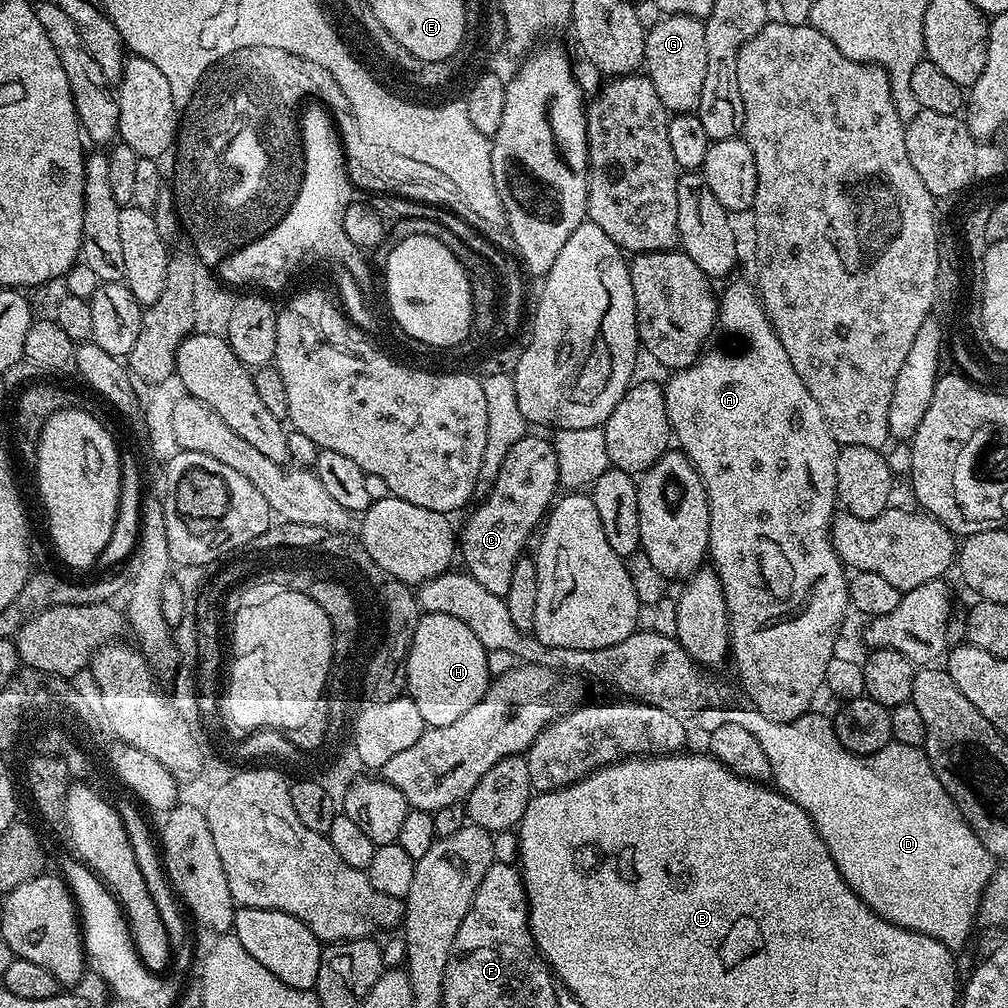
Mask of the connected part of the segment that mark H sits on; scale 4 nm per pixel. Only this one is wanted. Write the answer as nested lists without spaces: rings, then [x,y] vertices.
[[[424,612],[418,622],[418,630],[414,630],[412,645],[408,651],[408,687],[407,695],[411,696],[414,706],[422,713],[425,725],[430,728],[450,726],[457,718],[462,718],[466,710],[486,694],[490,683],[488,670],[488,649],[478,642],[474,630],[466,626],[466,622],[458,622],[458,618],[450,618],[450,614],[434,614]]]

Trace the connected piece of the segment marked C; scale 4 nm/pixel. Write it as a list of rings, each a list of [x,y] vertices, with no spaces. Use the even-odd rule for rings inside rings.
[[[527,434],[515,442],[506,460],[502,462],[495,487],[480,505],[468,516],[468,521],[458,532],[458,552],[464,555],[463,567],[490,594],[505,596],[510,590],[510,578],[514,578],[514,566],[520,561],[532,528],[539,529],[546,513],[557,499],[556,487],[561,487],[558,458],[551,439]],[[508,488],[528,488],[528,504],[516,492]],[[524,548],[524,549],[523,549]]]

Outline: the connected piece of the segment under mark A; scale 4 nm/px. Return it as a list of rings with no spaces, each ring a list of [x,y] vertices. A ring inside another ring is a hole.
[[[733,279],[725,292],[718,296],[718,324],[721,329],[728,328],[732,336],[741,336],[744,339],[744,353],[735,356],[732,352],[705,351],[695,364],[688,368],[673,371],[663,385],[664,401],[668,411],[668,422],[672,425],[675,443],[679,451],[688,457],[690,463],[698,470],[704,479],[704,488],[708,492],[708,513],[710,514],[710,530],[708,531],[708,556],[711,567],[715,568],[728,607],[728,631],[730,633],[730,652],[736,656],[736,672],[748,691],[751,707],[759,710],[766,718],[774,722],[790,722],[813,707],[812,695],[824,688],[826,666],[830,666],[830,658],[837,651],[836,635],[840,632],[840,623],[844,615],[850,612],[848,602],[849,577],[844,576],[846,566],[838,558],[832,545],[832,517],[838,511],[836,498],[836,459],[840,453],[836,440],[828,429],[826,418],[806,390],[806,382],[798,378],[798,370],[790,362],[790,354],[786,354],[786,346],[778,338],[772,328],[768,316],[764,313],[764,305],[760,303],[757,289],[744,280]]]

